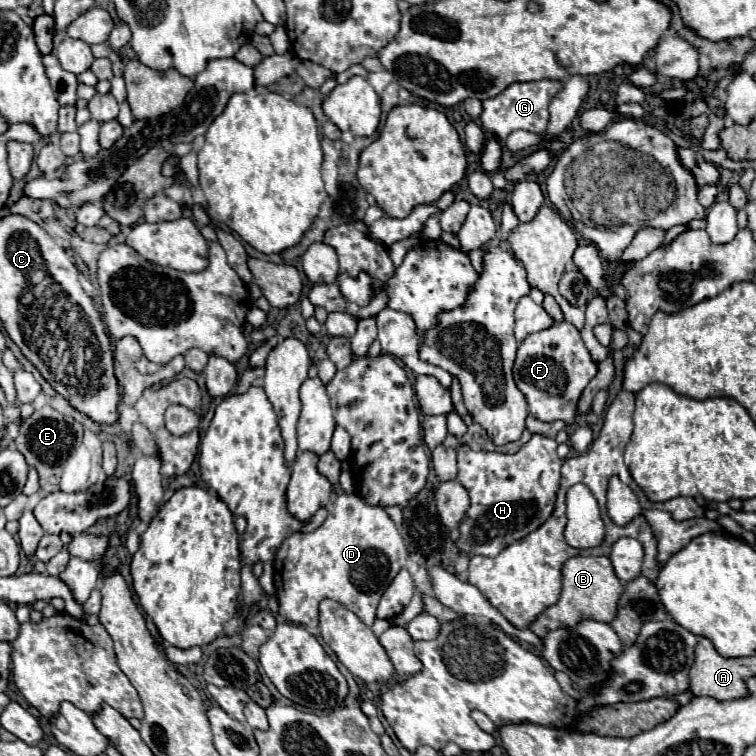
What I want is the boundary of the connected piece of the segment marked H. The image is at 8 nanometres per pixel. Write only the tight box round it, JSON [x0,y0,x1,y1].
[455,435,561,557]

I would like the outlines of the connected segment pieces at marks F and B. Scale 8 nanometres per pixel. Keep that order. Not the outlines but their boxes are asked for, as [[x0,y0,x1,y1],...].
[[513,323,597,425],[529,557,623,637]]

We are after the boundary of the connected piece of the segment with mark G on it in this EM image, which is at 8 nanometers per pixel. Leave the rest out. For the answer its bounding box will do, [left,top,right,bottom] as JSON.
[481,79,561,141]

